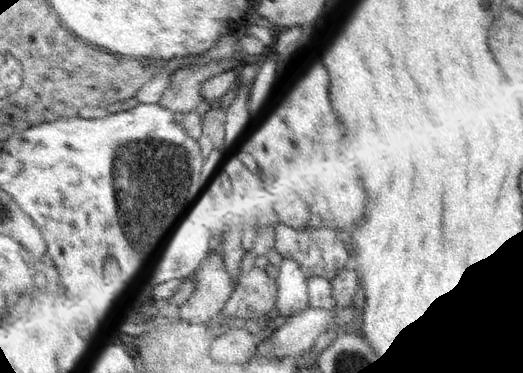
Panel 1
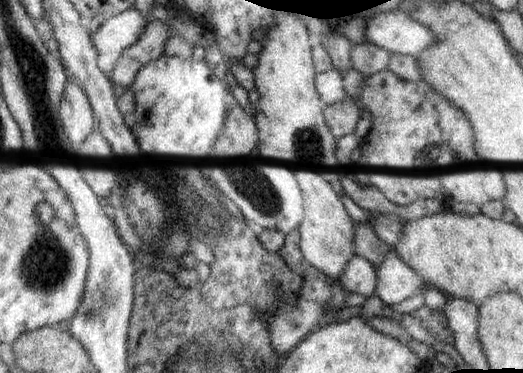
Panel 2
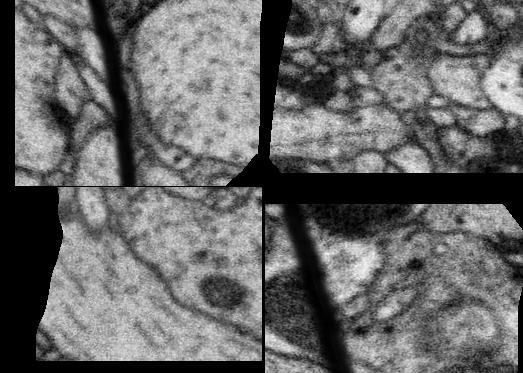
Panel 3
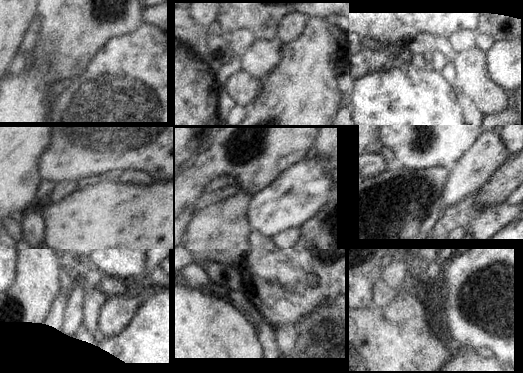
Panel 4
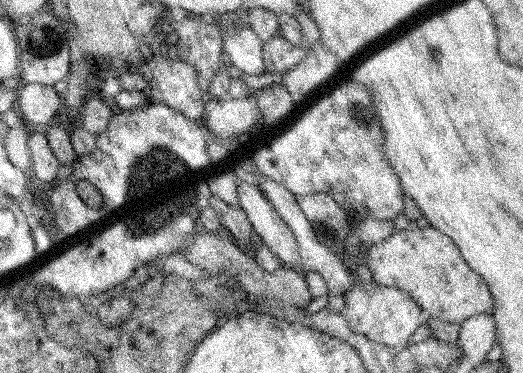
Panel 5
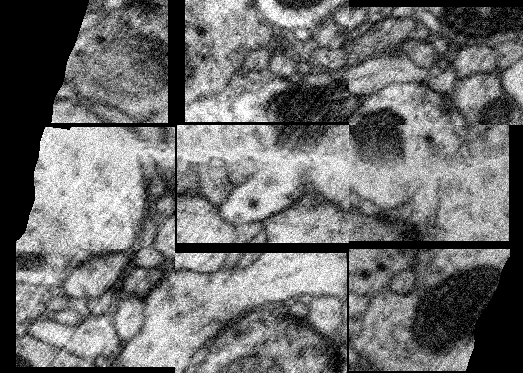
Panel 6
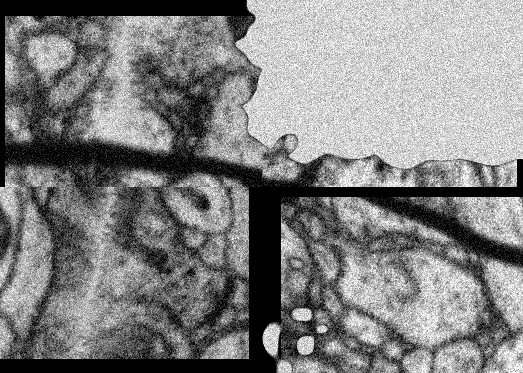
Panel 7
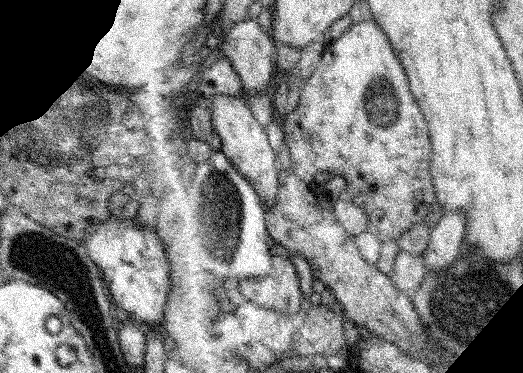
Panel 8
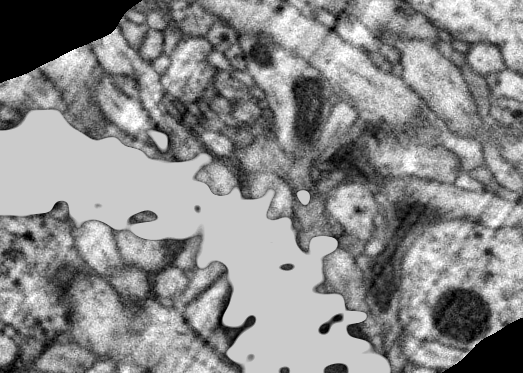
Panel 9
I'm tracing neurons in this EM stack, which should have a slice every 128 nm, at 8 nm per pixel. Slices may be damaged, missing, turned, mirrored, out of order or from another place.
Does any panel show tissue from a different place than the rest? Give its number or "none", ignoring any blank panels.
9

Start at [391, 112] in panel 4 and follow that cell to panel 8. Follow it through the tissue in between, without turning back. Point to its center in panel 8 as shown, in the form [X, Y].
[260, 337]

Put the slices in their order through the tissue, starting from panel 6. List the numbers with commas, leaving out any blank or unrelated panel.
6, 4, 7, 2, 8, 3, 5, 1

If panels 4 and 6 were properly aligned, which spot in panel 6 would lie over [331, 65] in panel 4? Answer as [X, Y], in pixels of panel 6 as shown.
[385, 226]

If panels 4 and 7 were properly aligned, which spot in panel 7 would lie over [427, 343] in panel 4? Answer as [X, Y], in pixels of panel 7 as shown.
[34, 303]

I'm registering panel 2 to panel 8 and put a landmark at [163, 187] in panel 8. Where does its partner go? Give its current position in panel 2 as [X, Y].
[228, 262]

